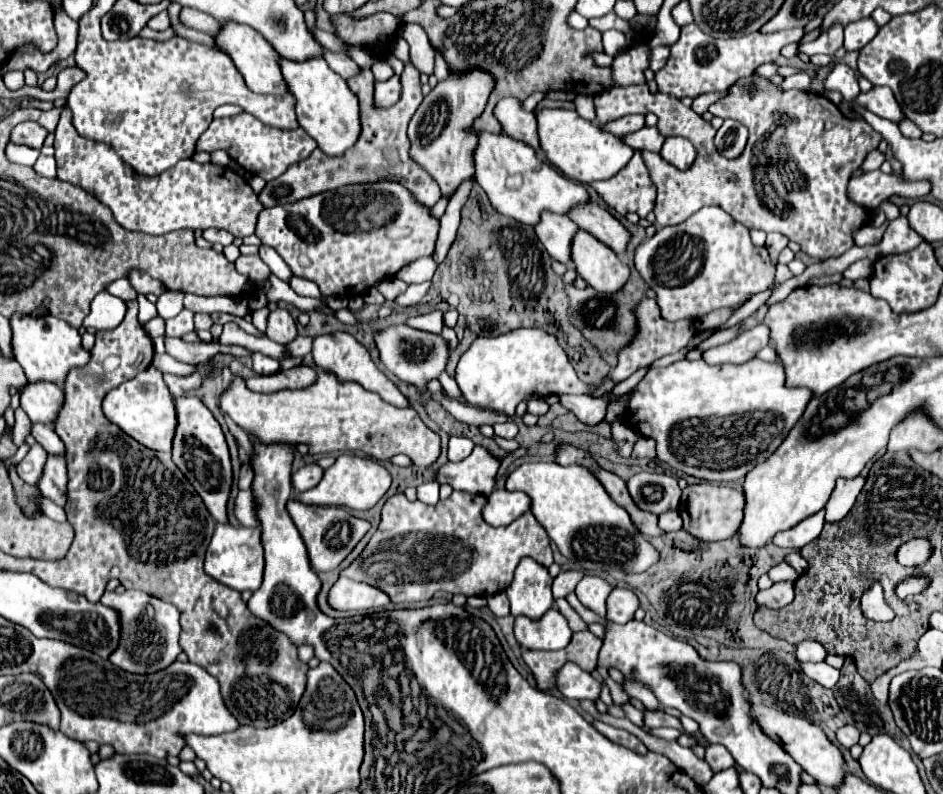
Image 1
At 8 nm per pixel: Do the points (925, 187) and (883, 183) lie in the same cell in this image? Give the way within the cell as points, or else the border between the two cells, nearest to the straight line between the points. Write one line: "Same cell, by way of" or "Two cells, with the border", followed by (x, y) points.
Same cell, by way of (904, 188)

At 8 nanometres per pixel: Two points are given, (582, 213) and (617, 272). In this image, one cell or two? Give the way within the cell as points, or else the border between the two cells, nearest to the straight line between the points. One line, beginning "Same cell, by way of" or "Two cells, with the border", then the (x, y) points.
Two cells, with the border (578, 229), (590, 232), (597, 240), (612, 248), (613, 252), (616, 252), (623, 258)

